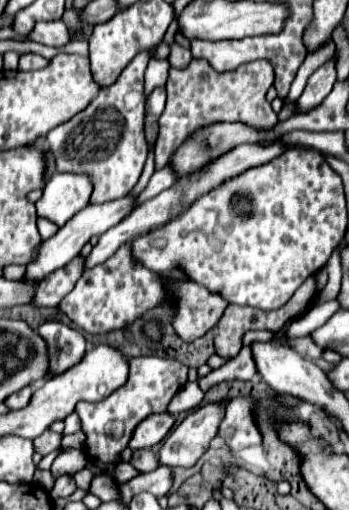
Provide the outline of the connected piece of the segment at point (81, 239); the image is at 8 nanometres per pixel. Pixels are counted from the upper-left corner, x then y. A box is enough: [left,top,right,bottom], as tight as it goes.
[26,197,134,281]

